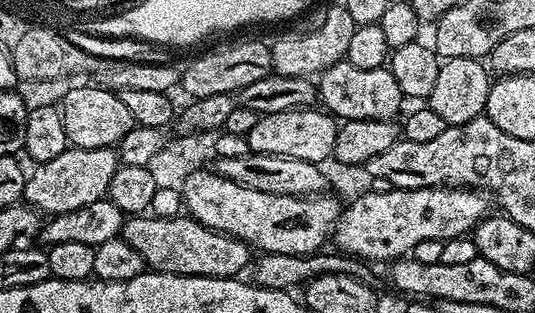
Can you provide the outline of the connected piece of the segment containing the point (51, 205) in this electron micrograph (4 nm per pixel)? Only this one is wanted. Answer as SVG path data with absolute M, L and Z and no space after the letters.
M69 145L65 151L58 153L58 157L54 157L54 161L37 163L31 168L33 171L27 172L23 202L48 217L82 209L90 205L90 201L107 196L110 181L114 181L114 173L119 166L120 156L111 147L82 149Z

